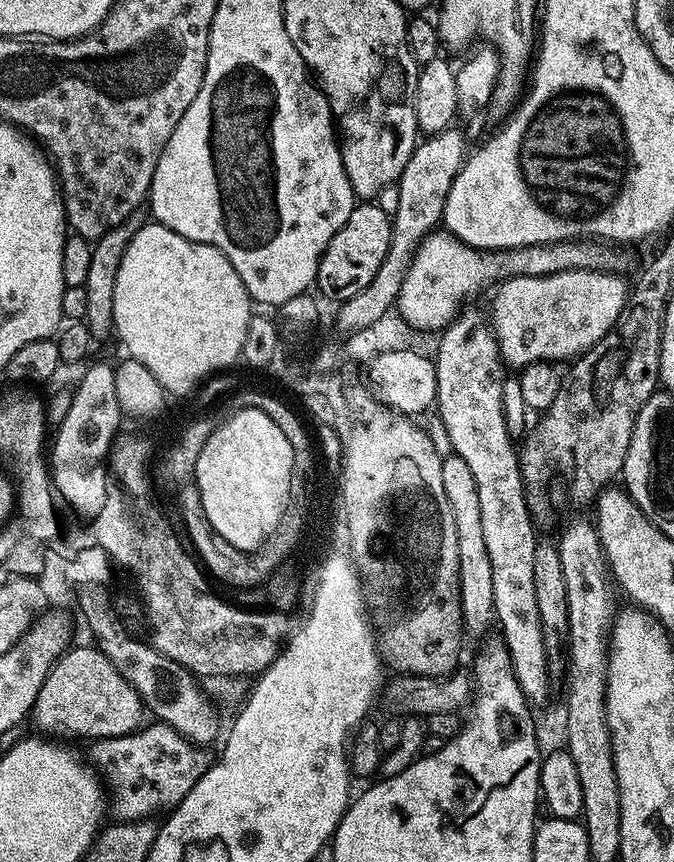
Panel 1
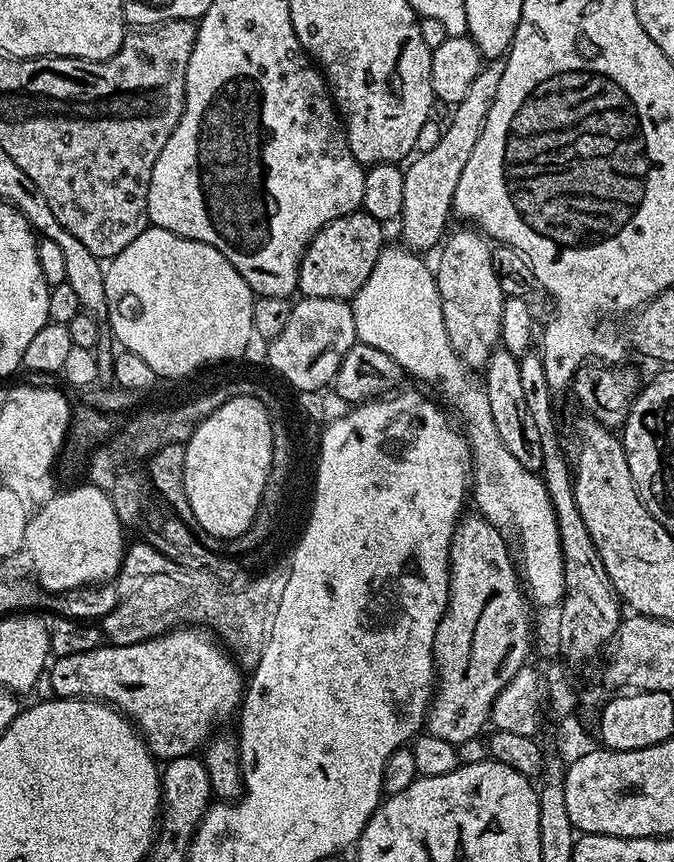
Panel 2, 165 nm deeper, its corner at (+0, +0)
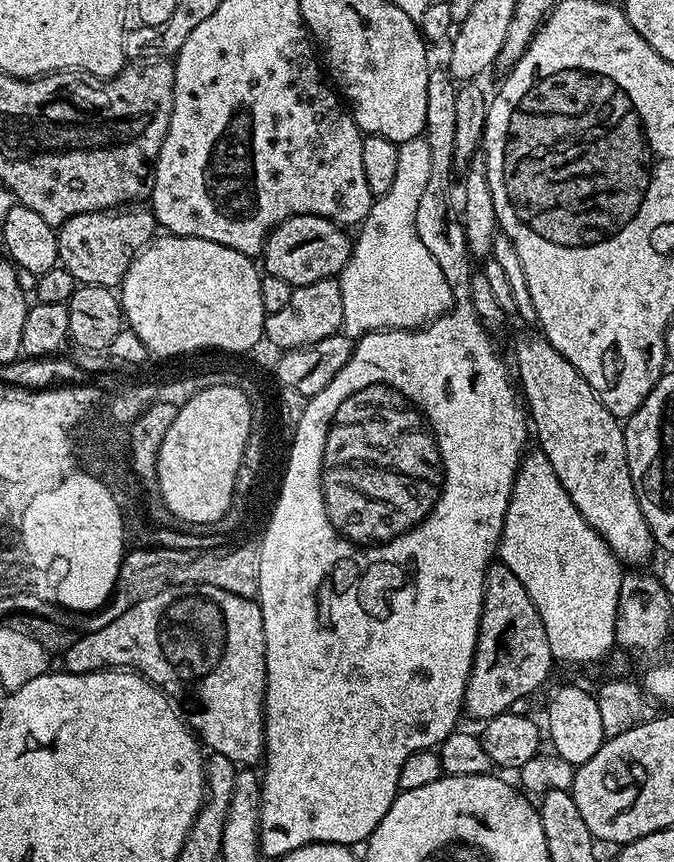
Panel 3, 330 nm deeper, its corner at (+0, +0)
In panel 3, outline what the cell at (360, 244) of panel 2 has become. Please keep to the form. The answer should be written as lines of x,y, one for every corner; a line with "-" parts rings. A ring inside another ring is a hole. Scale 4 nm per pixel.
291,216
269,232
262,253
263,271
297,288
310,282
339,277
350,258
354,243
353,237
344,232
347,231
341,225
324,216

